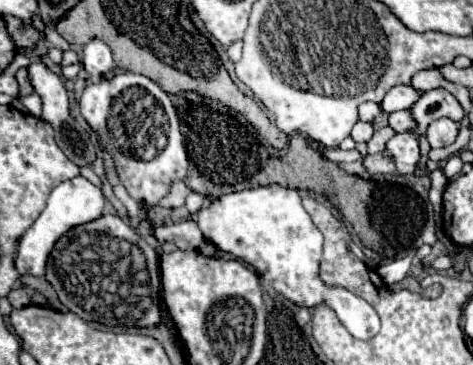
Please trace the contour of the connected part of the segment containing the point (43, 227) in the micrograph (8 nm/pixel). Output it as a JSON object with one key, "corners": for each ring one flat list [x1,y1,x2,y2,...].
{"corners":[[82,175,60,183,50,193,48,203,46,203,46,209,40,213,40,217,34,221,34,225,22,235,20,245,18,245,16,271,20,275,42,277,42,271,46,267,46,255,50,255,50,247,54,247,58,235,62,235,62,231,68,231,70,227,76,227,78,223,88,223,88,221,98,219,102,215,104,201,106,199,104,199,100,187,96,187,92,181,88,181]]}

